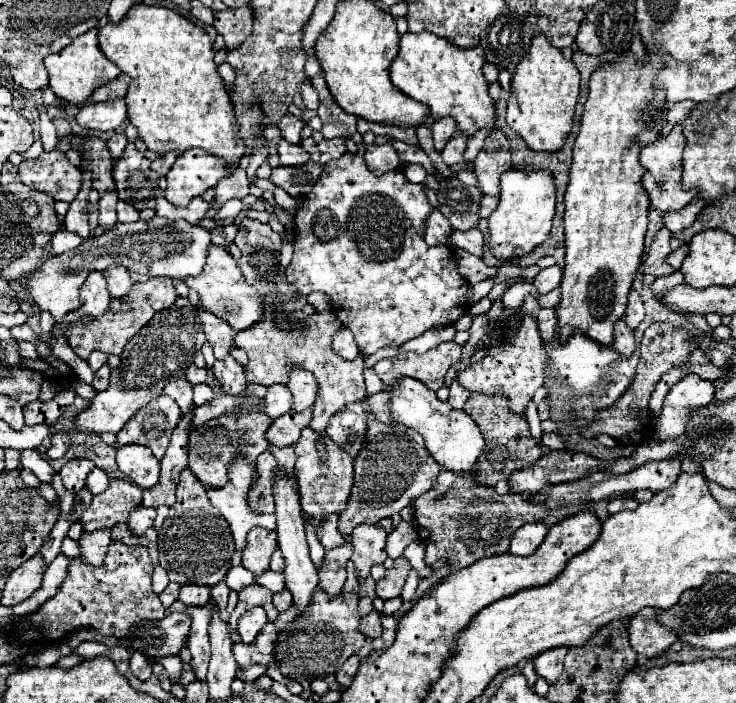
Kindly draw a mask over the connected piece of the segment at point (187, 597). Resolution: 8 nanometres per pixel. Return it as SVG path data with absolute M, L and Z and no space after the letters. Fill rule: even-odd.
M184 585L180 589L178 601L182 601L188 607L200 607L206 605L210 599L210 589L208 587L196 587L196 585Z

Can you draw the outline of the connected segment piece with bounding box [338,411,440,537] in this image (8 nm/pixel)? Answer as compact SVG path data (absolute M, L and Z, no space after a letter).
M368 411L364 445L354 461L354 485L348 497L348 507L340 513L338 531L342 537L346 537L362 523L376 525L380 519L392 517L416 497L426 493L436 481L438 471L440 465L432 459L432 455L414 443L414 439L410 439L406 431L398 427L398 423L386 425L374 419L374 415Z

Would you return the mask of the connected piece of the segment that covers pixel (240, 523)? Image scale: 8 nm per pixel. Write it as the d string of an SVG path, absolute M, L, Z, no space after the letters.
M238 455L234 459L229 469L228 483L222 487L222 489L212 489L208 491L208 499L212 501L212 505L224 515L224 519L230 523L230 531L234 535L234 543L236 543L236 555L234 555L234 565L240 561L240 555L244 551L244 543L246 543L246 535L248 531L255 526L267 527L267 529L276 529L276 516L274 514L256 514L252 513L252 509L248 507L248 501L246 501L246 493L252 485L252 477L256 473L256 467L254 463L250 463L248 459L244 459L242 455Z

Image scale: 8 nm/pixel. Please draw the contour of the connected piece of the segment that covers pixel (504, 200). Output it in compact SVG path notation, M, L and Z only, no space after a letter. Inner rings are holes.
M510 169L500 177L500 205L490 215L490 251L502 259L522 257L534 251L550 233L556 213L556 183L548 169Z

